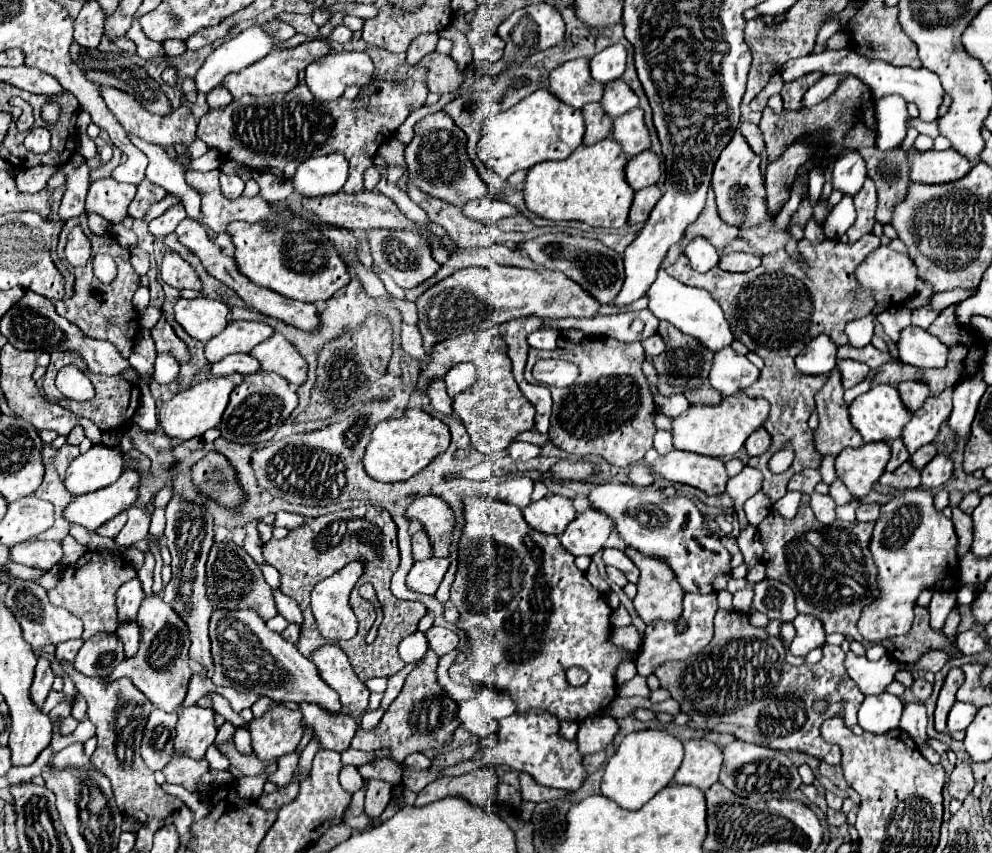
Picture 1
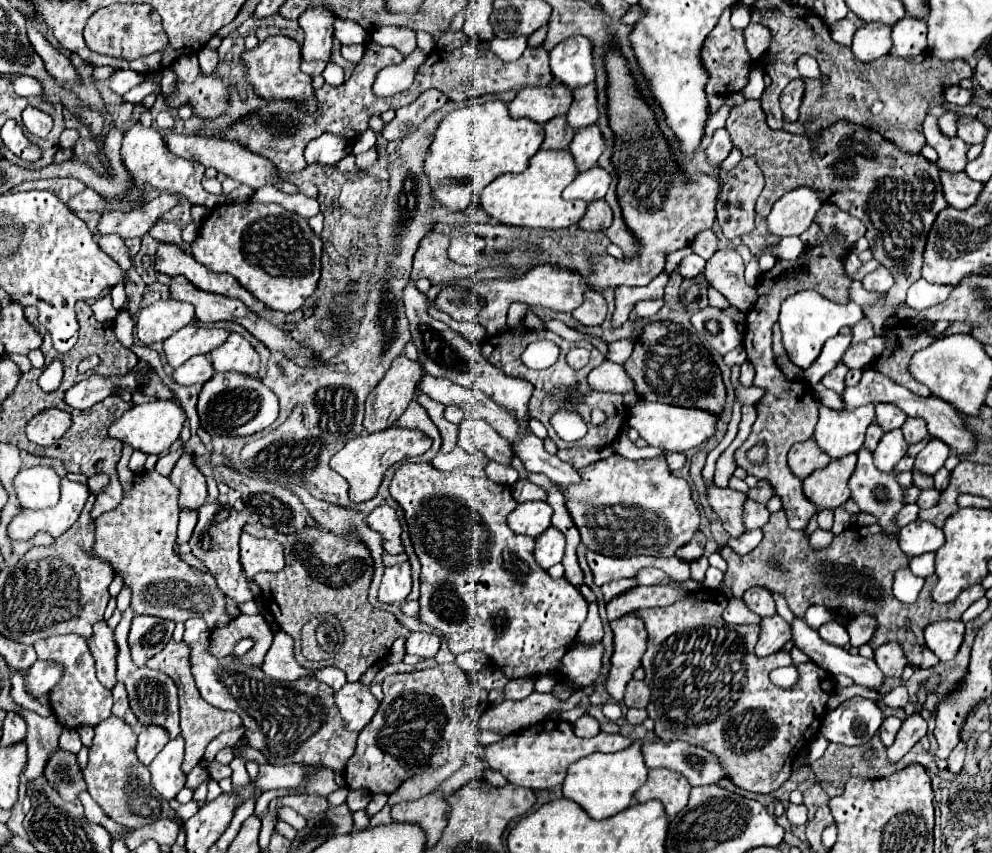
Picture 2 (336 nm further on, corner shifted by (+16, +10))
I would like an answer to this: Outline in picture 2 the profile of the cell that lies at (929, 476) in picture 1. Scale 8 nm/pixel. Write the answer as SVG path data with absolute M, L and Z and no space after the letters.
M932 438L932 440L926 444L926 448L916 456L914 468L916 468L918 472L922 472L922 474L932 476L932 474L936 474L936 472L944 466L944 462L946 462L948 456L950 456L950 446L944 444L942 440Z

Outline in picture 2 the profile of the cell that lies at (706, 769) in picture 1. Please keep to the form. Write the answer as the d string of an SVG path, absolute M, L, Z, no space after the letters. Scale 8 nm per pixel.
M654 768L650 770L646 784L636 792L634 798L638 802L658 798L664 804L668 818L672 818L688 802L690 788L692 786L688 786L688 780L680 772L668 768Z

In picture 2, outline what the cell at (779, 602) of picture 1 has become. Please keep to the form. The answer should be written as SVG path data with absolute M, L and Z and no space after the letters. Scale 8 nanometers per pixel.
M756 586L756 588L746 590L744 592L744 602L758 616L774 616L776 614L774 594L768 588L764 588L764 586Z

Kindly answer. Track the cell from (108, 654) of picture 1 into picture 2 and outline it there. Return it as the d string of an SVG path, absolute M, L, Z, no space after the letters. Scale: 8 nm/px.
M36 660L34 666L28 670L26 692L32 698L38 698L40 694L50 692L62 676L64 676L64 668L60 664L52 660Z

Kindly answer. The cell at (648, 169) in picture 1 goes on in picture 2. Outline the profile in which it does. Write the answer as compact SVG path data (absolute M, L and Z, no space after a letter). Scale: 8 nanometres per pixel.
M594 166L586 172L580 172L576 176L576 180L564 188L564 200L586 200L586 202L594 202L594 200L600 200L606 196L608 188L612 184L612 176L600 168L600 166Z

